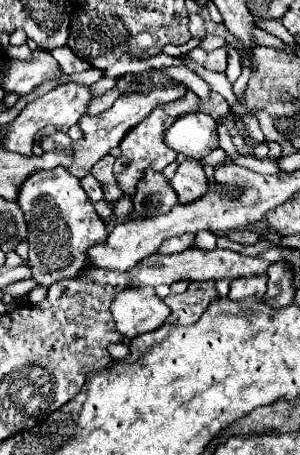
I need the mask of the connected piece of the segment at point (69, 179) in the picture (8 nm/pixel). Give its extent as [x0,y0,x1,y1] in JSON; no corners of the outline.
[16,166,108,286]

